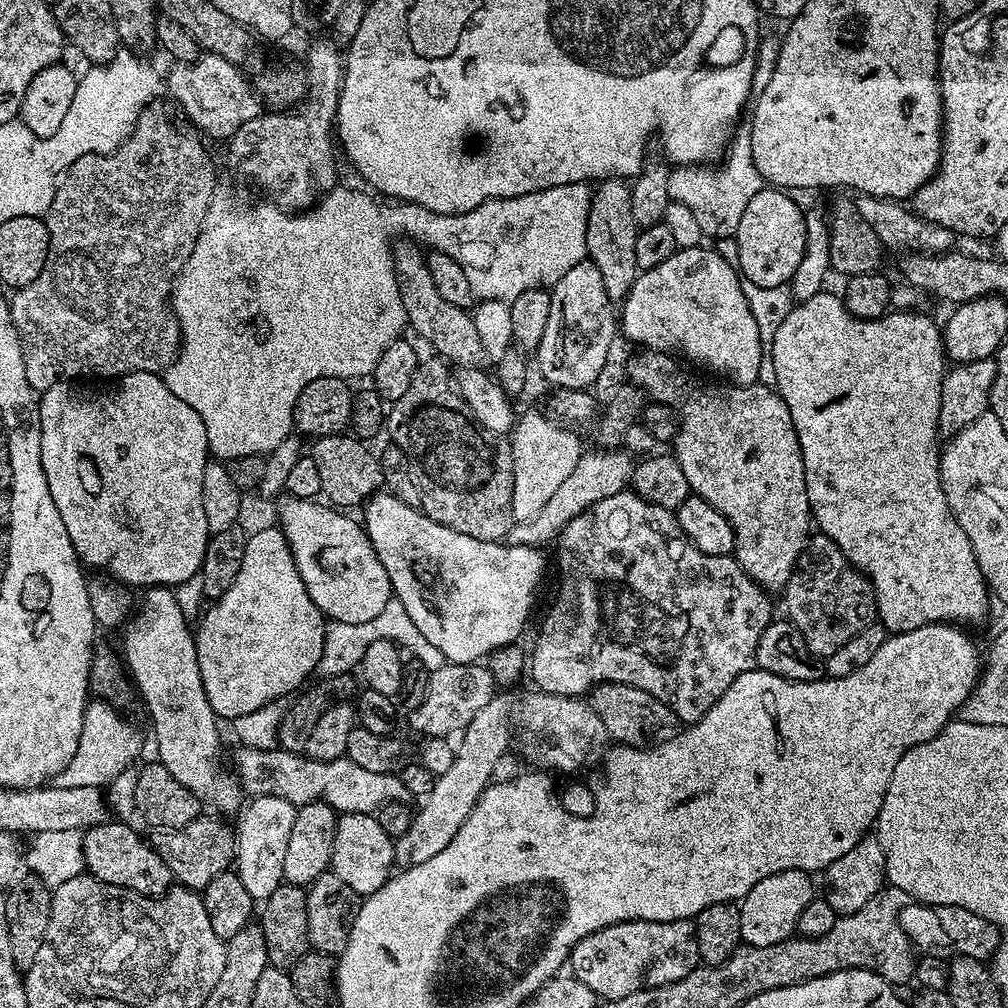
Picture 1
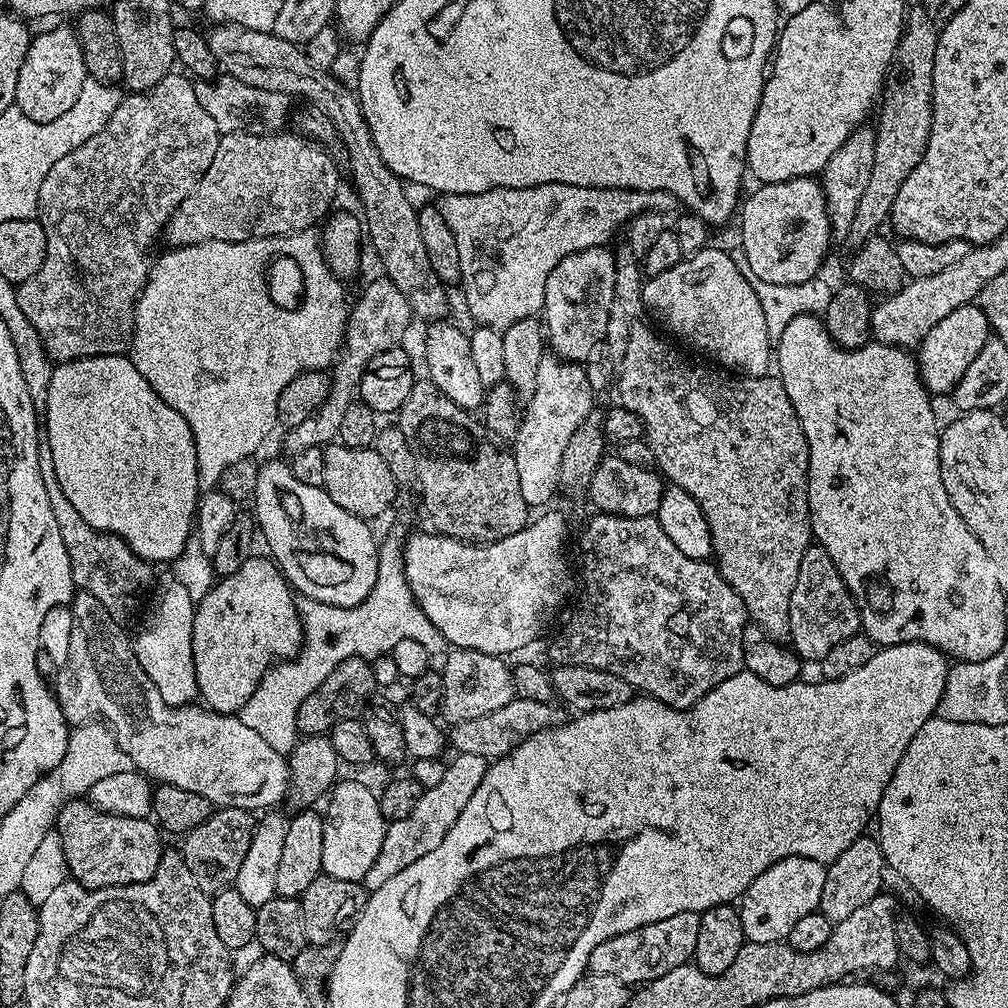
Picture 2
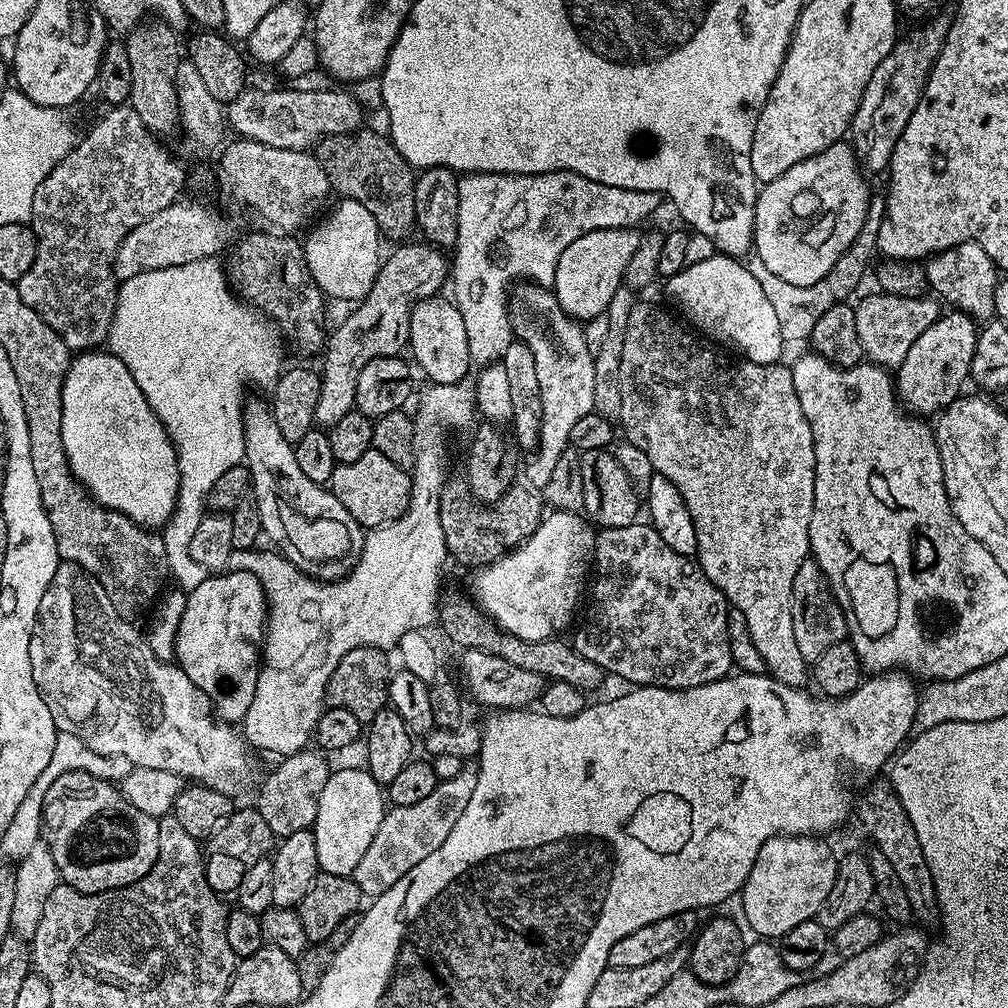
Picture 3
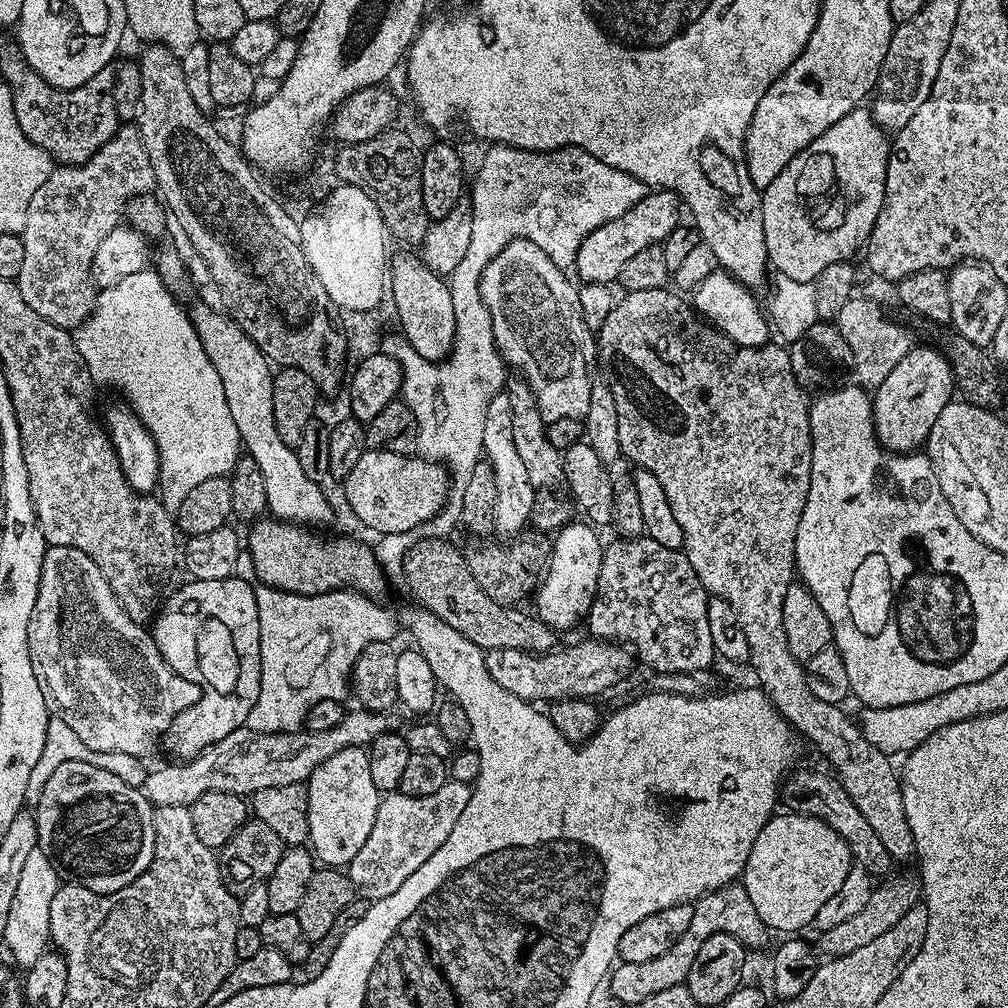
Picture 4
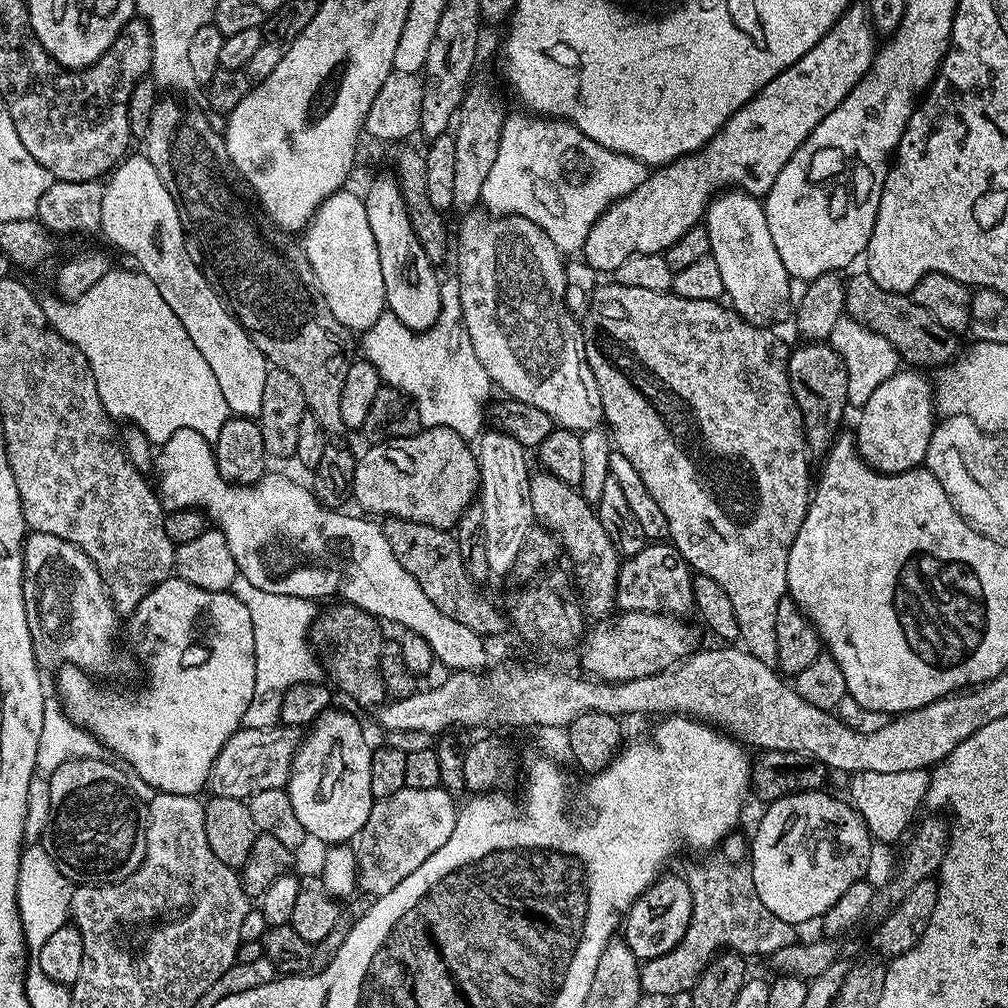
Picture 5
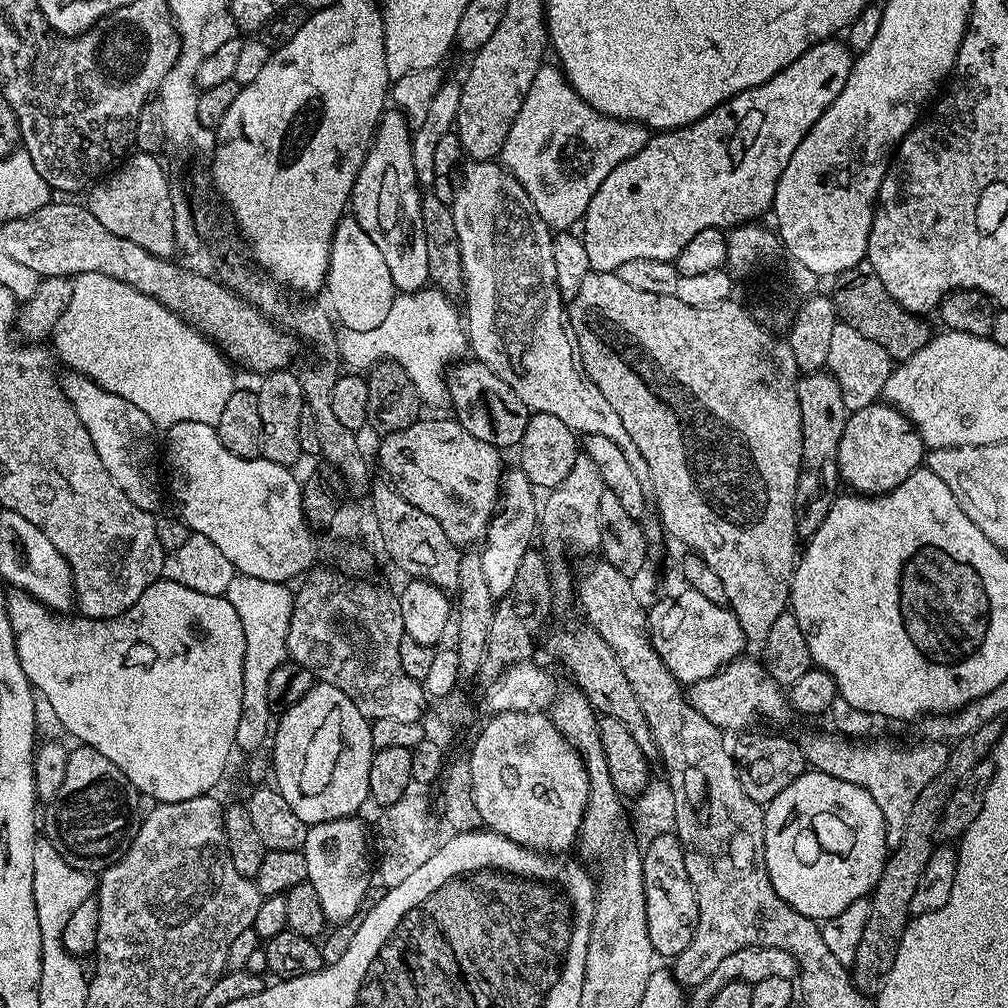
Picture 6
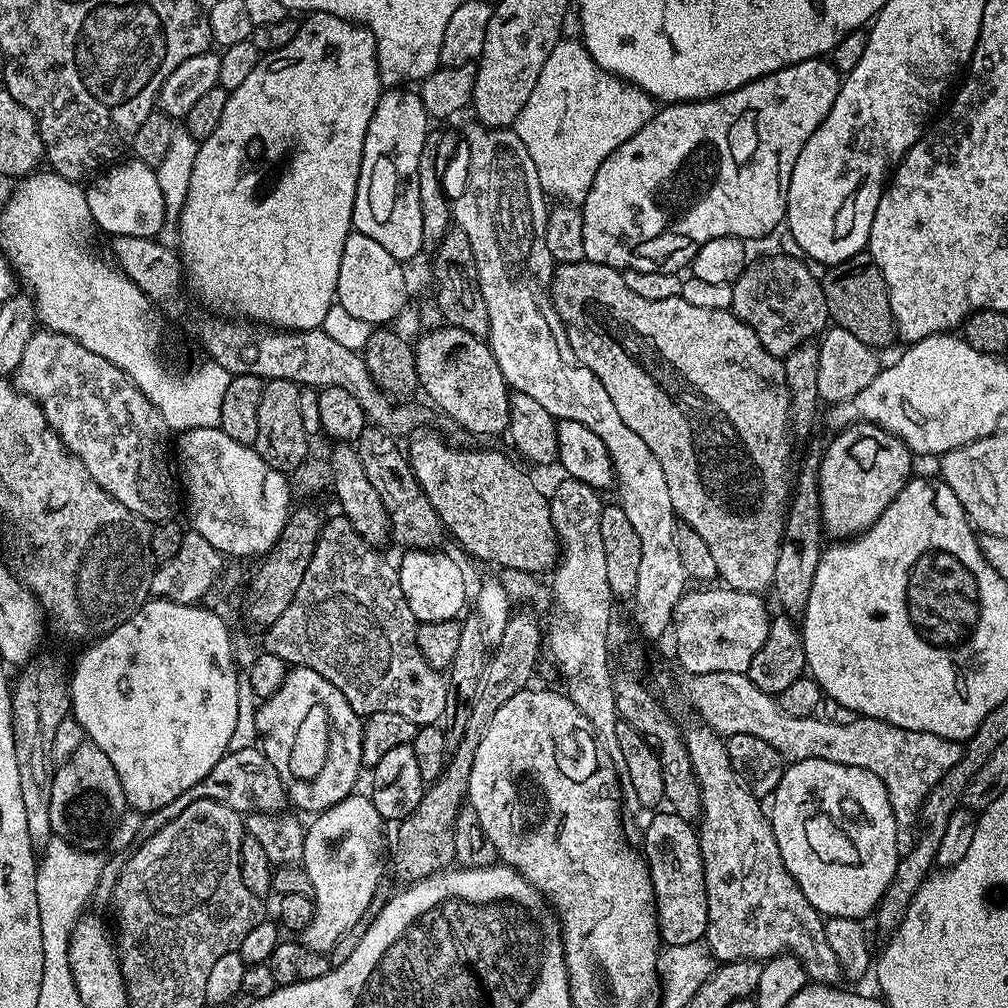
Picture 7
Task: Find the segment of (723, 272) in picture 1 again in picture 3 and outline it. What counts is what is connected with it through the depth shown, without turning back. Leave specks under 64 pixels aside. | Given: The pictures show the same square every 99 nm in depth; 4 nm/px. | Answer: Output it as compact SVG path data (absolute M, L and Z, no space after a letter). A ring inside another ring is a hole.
M717 254L685 266L678 274L667 277L666 284L677 306L688 315L687 323L697 333L705 332L737 348L741 352L739 355L750 362L775 364L783 357L780 355L786 342L782 330L778 330L774 306L770 306L762 285L750 274L747 263L735 256Z

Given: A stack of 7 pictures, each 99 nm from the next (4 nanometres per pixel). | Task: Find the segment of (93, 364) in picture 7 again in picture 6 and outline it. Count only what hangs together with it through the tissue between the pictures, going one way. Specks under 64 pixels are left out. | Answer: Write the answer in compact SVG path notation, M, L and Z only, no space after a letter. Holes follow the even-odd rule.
M72 370L63 377L62 387L66 398L76 407L82 426L90 434L94 442L94 450L98 450L98 458L102 458L102 466L114 478L114 482L142 510L150 513L157 511L162 496L162 464L156 461L156 435L158 429L134 402L126 402L118 394L110 394L102 386L98 386L89 376L83 376Z

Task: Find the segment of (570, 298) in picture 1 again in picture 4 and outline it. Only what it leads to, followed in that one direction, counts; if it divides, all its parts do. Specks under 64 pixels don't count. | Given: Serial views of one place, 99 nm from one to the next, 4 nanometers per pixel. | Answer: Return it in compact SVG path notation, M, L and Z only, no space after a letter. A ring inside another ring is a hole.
M663 190L649 191L638 206L630 206L626 214L598 226L584 239L576 251L574 272L584 284L607 284L619 281L622 265L651 244L663 244L665 238L681 223L682 204L676 193Z

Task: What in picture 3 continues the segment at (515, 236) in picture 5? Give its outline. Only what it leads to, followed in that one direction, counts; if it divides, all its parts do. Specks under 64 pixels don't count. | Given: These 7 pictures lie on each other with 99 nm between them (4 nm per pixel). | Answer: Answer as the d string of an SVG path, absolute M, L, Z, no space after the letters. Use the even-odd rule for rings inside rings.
M535 282L525 285L525 288L511 293L508 317L513 337L519 343L530 346L530 354L534 354L542 394L540 446L534 453L534 459L544 464L545 469L550 469L554 462L558 462L564 449L569 447L568 439L574 422L578 422L582 414L593 411L595 358L587 349L583 327L564 313L555 292Z

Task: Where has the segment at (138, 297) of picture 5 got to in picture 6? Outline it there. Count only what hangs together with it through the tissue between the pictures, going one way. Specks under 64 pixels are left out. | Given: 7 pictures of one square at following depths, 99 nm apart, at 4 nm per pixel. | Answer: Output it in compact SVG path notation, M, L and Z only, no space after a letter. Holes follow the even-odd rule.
M98 274L75 277L72 280L70 302L66 310L62 310L62 318L58 318L54 326L50 344L58 356L60 351L59 359L64 359L69 364L69 369L89 376L110 394L118 394L126 398L126 402L134 402L134 406L138 406L138 410L142 410L142 414L146 414L146 418L150 418L160 430L166 430L171 424L178 422L206 422L216 425L234 390L232 372L228 369L229 361L211 340L201 336L179 316L166 310L166 306L134 290L134 286L118 282L118 278L106 278Z

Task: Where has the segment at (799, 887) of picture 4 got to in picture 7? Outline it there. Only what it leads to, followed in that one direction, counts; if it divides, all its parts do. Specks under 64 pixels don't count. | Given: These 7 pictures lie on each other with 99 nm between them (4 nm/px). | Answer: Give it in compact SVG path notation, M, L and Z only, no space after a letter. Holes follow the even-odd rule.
M822 758L791 761L782 774L775 792L770 797L770 819L774 838L780 847L786 870L798 882L806 902L827 918L854 918L863 921L876 911L886 886L894 878L901 855L896 845L896 819L886 794L886 786L878 774L858 766L842 766Z

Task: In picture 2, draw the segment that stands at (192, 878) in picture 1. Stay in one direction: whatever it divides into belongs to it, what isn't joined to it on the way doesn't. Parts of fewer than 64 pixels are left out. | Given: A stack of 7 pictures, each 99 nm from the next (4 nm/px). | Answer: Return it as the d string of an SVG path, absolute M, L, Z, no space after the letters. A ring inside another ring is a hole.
M216 808L212 816L206 818L206 822L187 832L182 845L184 861L190 874L194 874L200 889L209 894L216 894L221 889L235 885L238 869L246 858L246 850L250 850L257 823L257 817L253 813L241 808Z

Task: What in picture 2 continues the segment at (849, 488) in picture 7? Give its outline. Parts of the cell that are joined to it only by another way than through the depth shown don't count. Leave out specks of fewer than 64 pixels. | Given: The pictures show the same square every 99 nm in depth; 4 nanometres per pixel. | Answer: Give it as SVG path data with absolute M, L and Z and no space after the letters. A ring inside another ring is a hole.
M973 302L966 306L958 306L958 310L950 310L930 334L918 345L918 367L920 369L920 381L929 393L951 393L958 386L958 382L966 374L966 366L978 358L978 350L986 346L990 338L990 329L986 314L980 308L979 303Z

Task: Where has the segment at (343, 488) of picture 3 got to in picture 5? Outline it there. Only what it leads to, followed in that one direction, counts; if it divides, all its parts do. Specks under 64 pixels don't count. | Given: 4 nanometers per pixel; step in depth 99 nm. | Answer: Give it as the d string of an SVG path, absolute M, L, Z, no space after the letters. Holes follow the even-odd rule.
M421 427L412 436L382 440L368 446L364 453L359 453L350 484L353 498L365 508L361 508L365 513L373 517L422 522L435 528L452 530L462 513L477 499L480 491L480 467L473 445L454 430Z

